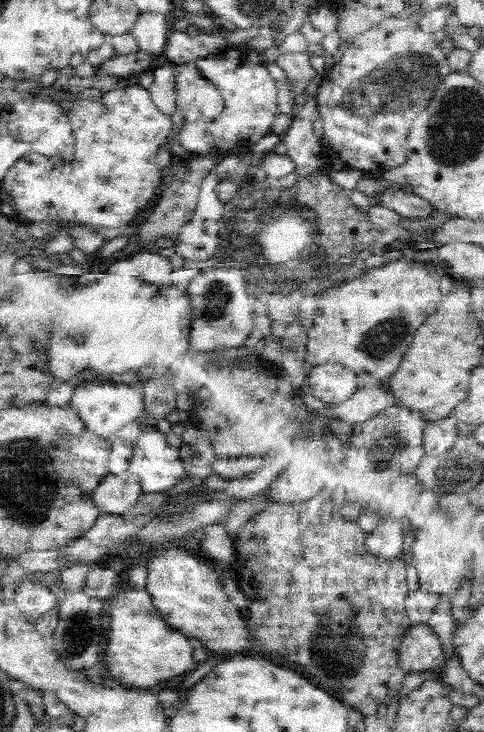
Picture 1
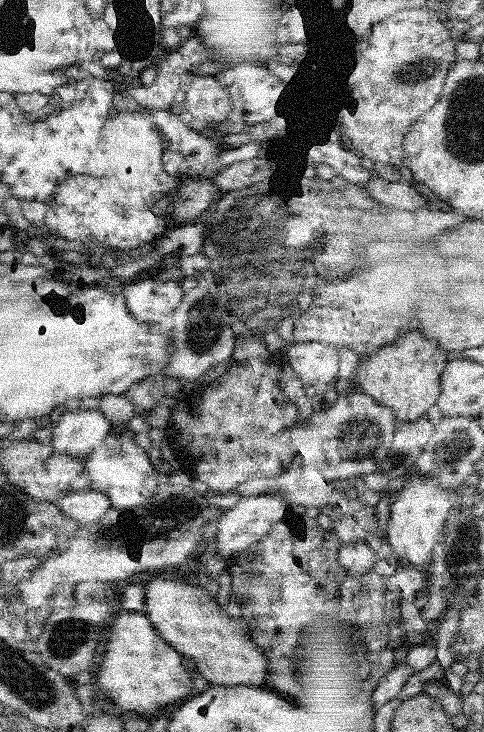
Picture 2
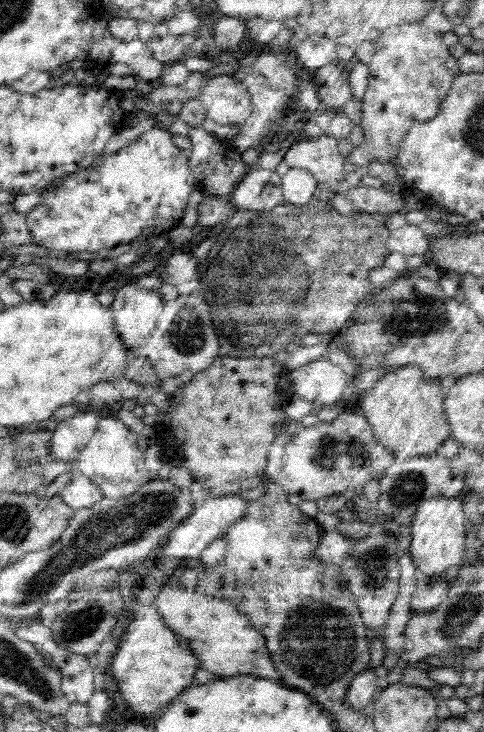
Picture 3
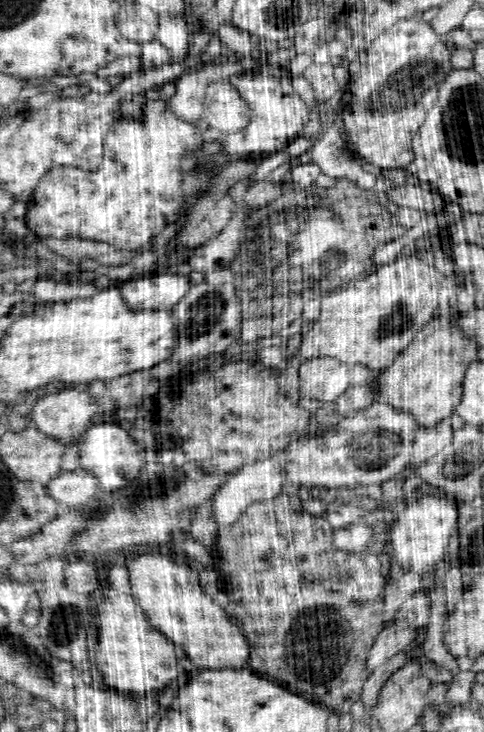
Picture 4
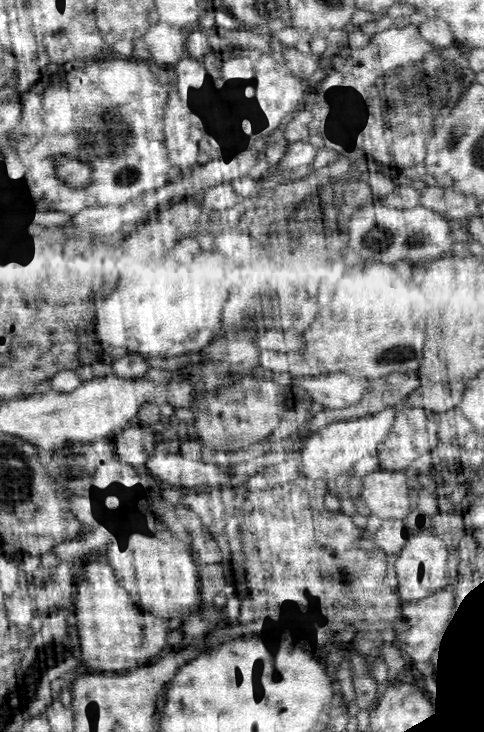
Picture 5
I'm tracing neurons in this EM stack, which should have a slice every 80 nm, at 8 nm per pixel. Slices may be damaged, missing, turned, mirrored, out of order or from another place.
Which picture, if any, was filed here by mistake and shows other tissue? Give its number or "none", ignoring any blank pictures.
none

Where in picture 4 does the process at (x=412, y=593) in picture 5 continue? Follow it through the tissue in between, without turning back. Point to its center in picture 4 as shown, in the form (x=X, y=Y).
(x=422, y=534)

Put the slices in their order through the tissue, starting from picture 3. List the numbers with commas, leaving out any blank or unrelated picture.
3, 2, 4, 1, 5

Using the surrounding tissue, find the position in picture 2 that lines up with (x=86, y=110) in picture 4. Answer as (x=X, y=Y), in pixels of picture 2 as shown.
(x=81, y=100)

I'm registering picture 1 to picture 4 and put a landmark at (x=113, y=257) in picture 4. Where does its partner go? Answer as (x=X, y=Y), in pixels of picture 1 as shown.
(x=89, y=241)

